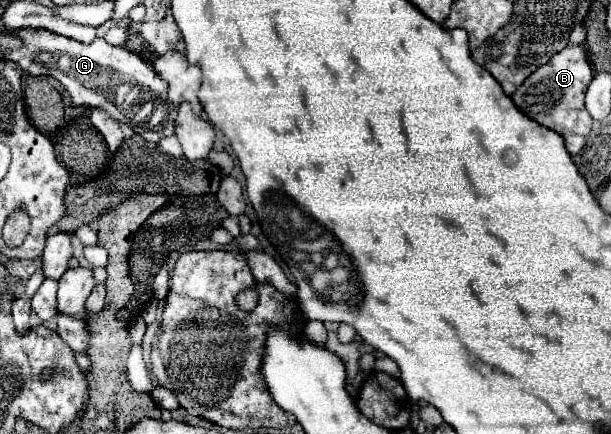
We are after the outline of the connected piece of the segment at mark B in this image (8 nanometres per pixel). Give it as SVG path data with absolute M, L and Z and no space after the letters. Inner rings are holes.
M568 45L560 53L556 53L546 65L538 67L512 95L514 105L532 121L560 133L564 137L564 145L570 155L576 155L590 133L592 117L584 105L584 93L594 77L590 61L586 57L586 49L582 45Z

